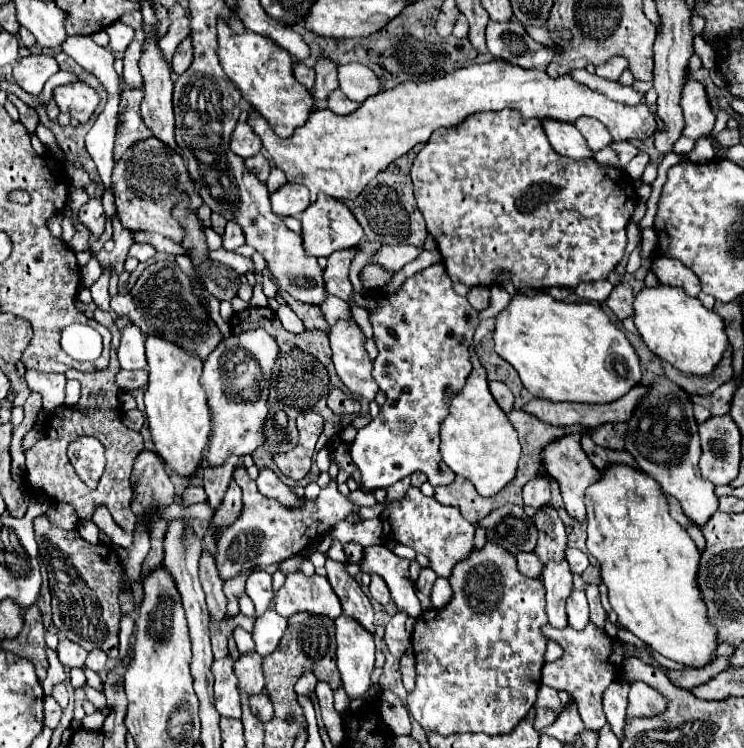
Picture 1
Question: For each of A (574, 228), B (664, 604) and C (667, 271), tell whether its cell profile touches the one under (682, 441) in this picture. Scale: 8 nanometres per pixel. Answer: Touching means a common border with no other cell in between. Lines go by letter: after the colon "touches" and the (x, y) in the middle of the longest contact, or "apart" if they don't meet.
A: apart
B: touches (655, 479)
C: apart

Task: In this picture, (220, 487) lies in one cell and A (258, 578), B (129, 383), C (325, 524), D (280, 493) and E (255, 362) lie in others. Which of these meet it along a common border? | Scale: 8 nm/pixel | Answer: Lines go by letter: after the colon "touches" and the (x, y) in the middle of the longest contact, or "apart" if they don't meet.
A: apart
B: apart
C: touches (234, 470)
D: apart
E: touches (221, 464)

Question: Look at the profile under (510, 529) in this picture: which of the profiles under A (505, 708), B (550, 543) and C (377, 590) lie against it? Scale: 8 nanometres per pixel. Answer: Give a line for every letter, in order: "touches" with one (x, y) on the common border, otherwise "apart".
A: touches (501, 547)
B: touches (538, 533)
C: apart

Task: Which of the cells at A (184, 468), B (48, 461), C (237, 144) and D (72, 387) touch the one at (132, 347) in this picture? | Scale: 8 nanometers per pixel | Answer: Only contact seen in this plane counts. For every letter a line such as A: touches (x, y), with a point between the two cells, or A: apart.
A: touches (145, 353)
B: touches (116, 351)
C: apart
D: apart

